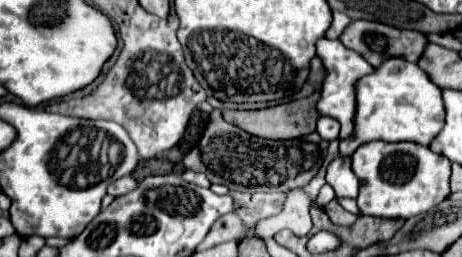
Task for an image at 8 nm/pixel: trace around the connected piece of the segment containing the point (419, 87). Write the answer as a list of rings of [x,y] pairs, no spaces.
[[[387,59],[373,75],[365,75],[357,81],[357,135],[339,143],[339,153],[351,157],[353,151],[373,139],[381,141],[413,141],[429,145],[445,125],[445,103],[441,89],[421,71],[405,59]]]

